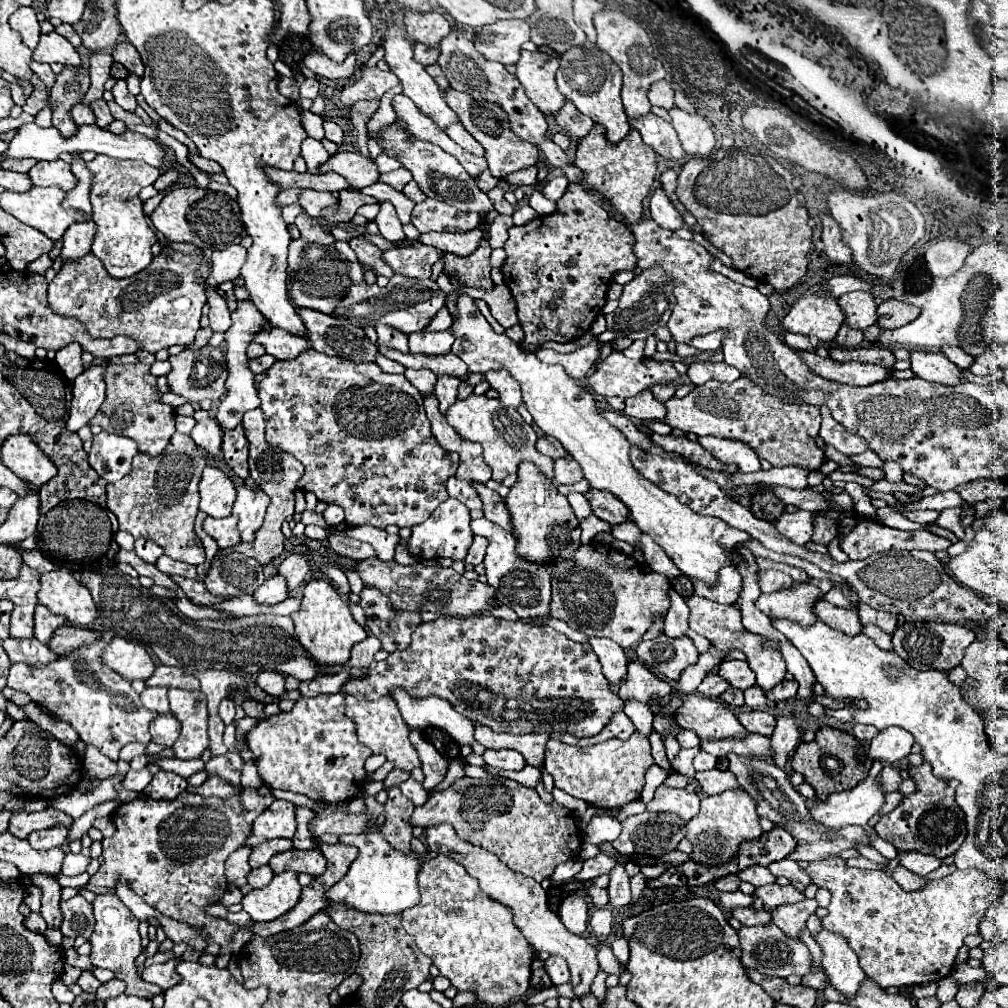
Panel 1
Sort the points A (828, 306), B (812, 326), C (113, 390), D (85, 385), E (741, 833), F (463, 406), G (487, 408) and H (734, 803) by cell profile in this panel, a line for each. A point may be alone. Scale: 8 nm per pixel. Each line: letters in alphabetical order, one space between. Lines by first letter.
A B
C
D
E H
F G

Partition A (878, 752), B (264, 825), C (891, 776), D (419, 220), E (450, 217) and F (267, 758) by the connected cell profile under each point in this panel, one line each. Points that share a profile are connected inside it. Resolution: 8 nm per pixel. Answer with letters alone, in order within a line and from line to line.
A
B
C
D E
F

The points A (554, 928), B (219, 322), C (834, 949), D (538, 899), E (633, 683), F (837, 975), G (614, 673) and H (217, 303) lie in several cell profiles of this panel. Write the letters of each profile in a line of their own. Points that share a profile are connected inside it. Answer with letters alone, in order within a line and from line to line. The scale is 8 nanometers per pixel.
A D
B H
C F
E
G

